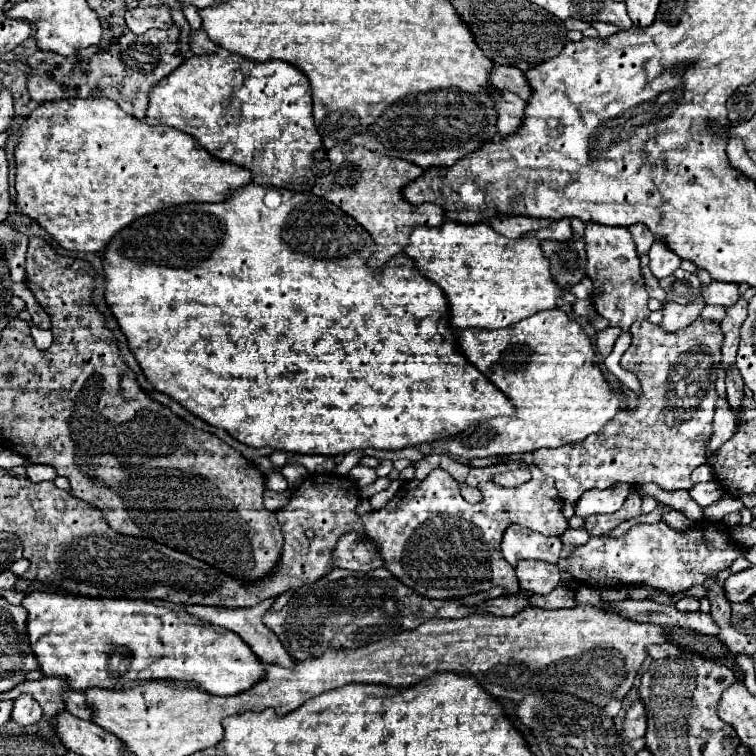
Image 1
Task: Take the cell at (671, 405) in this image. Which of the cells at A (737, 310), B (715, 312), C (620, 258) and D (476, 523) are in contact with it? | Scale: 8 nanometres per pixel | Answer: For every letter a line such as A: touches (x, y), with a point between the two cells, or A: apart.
A: touches (722, 341)
B: touches (708, 320)
C: touches (635, 321)
D: touches (553, 480)

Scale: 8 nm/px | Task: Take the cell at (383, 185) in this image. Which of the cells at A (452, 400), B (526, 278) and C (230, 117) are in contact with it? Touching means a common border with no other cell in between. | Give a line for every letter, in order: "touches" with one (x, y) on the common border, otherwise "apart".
A: touches (335, 205)
B: touches (419, 225)
C: touches (316, 180)

